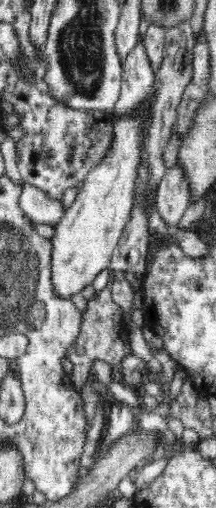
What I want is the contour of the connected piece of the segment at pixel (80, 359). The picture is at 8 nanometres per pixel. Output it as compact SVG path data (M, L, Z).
M110 282L100 292L94 294L93 298L87 300L87 308L82 314L79 336L75 342L66 350L66 358L73 363L69 376L73 381L75 390L81 394L83 383L93 379L93 360L104 360L114 370L118 378L120 375L120 362L123 357L131 356L128 329L123 319L121 307L113 300Z

